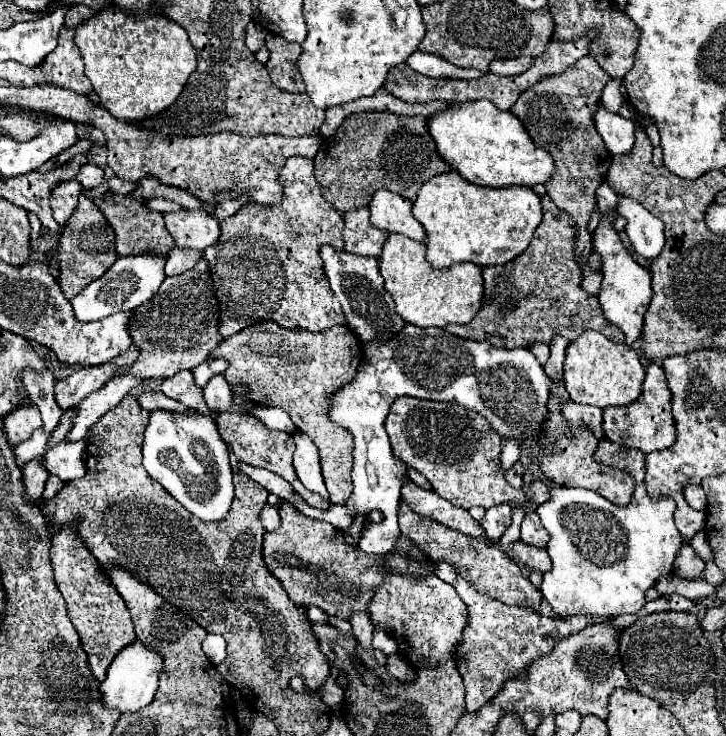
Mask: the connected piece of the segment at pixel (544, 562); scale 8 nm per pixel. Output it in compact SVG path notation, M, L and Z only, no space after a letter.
M519 540L513 544L513 552L519 558L519 562L527 564L531 570L541 570L541 572L551 570L551 560L549 560L549 554L545 552L545 548L527 546L525 542Z

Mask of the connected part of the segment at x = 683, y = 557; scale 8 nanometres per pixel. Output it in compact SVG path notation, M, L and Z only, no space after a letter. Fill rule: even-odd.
M683 544L675 560L675 574L679 574L681 578L695 578L695 574L701 574L703 570L705 562L693 552L689 544Z

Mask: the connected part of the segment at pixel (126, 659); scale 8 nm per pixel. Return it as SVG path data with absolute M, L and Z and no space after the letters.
M135 640L135 644L123 648L123 652L119 652L115 656L111 666L107 668L105 680L99 684L103 706L107 710L117 710L117 712L125 714L125 712L137 712L143 706L151 704L155 690L157 690L161 668L163 668L163 660L159 660L159 656L155 652L145 650L143 644Z

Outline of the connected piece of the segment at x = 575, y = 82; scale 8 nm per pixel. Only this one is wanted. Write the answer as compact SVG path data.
M593 56L579 58L571 68L565 70L565 74L549 76L529 90L525 90L511 112L523 122L525 130L533 138L533 142L539 148L545 148L551 152L555 160L555 174L551 182L547 182L547 194L549 198L563 208L567 214L571 214L575 228L577 228L577 240L575 240L575 260L583 272L581 286L589 294L597 294L601 286L601 272L595 272L589 266L591 256L591 234L587 232L589 216L595 210L595 190L605 180L611 154L607 154L607 148L603 146L593 116L599 110L601 94L605 84L611 78L599 68Z

